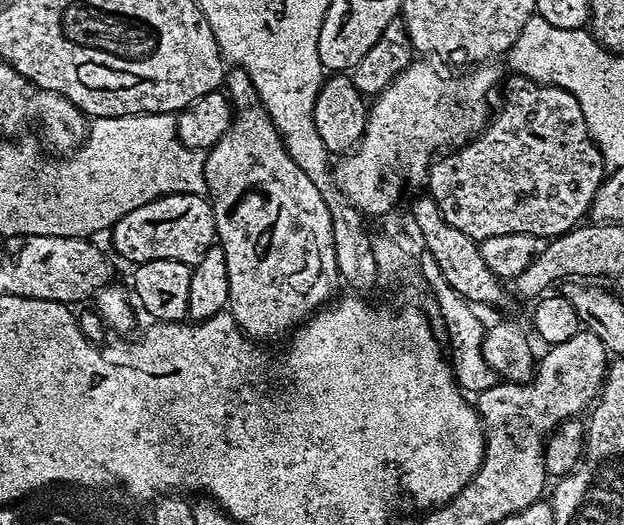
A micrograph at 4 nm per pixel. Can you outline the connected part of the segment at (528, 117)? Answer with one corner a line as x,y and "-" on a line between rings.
510,77
510,80
506,83
506,104
499,111
497,108
496,114
487,122
484,130
475,135
470,142
462,144
461,147
451,150
449,153
439,155
431,163
428,172
428,194
431,199
436,201
444,221
448,221
448,225
452,225
452,229
460,229
460,233
468,233
468,237
472,237
476,241
499,237
508,233
557,237
579,226
589,216
592,201
607,174
608,168
605,161
602,160
600,149
595,145
593,137
588,133
588,125
584,121
584,113
580,109
580,101
576,101
576,97
572,97
570,91
565,91
559,87
551,87
549,83
538,83
534,79

